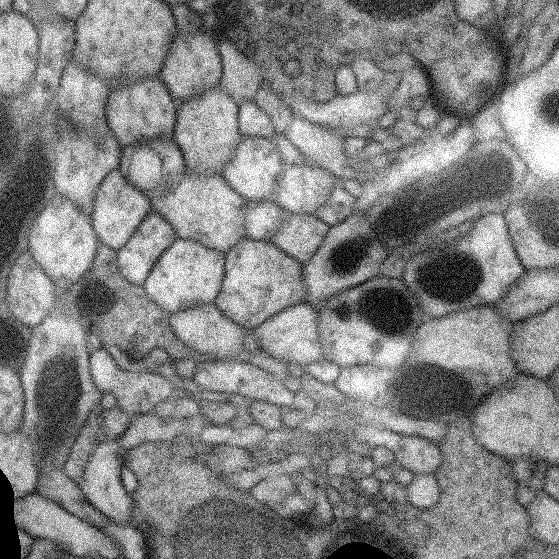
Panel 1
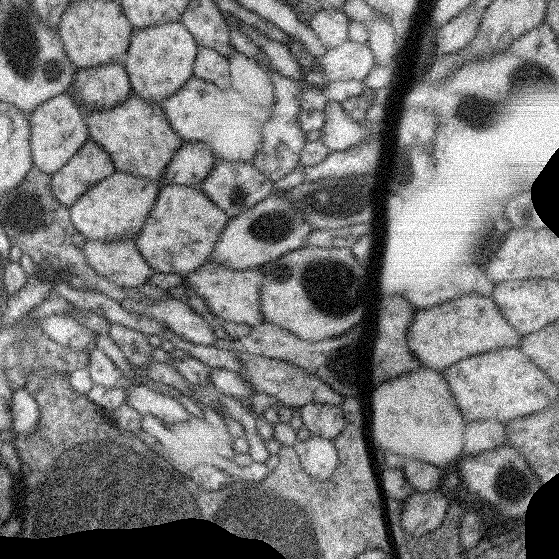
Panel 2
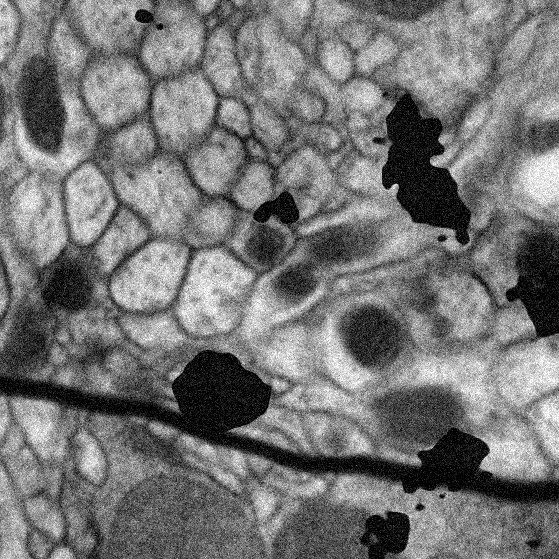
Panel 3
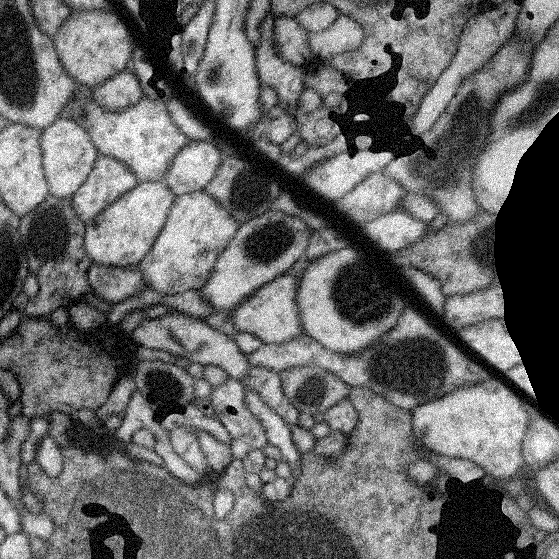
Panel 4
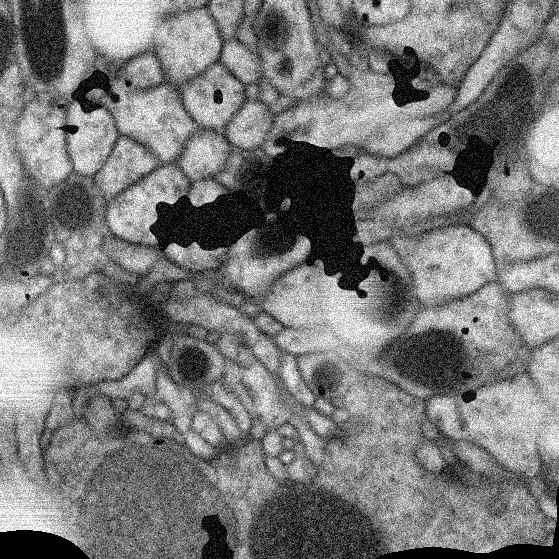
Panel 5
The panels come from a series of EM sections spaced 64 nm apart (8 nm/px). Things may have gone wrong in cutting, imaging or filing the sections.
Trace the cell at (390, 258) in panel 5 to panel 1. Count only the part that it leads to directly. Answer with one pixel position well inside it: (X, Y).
(375, 323)

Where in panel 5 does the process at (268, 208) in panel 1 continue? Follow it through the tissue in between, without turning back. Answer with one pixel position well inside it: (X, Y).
(205, 152)

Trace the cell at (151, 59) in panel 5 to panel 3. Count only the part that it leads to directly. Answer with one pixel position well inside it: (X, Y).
(136, 142)

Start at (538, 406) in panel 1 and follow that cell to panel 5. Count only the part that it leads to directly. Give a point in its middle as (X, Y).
(504, 419)

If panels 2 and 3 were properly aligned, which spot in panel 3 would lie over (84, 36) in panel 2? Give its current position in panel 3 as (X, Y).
(106, 100)

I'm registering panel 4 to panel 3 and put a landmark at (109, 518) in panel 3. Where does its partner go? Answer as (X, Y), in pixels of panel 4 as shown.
(66, 507)

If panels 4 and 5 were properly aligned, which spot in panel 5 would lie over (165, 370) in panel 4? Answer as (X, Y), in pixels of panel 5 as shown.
(190, 344)

